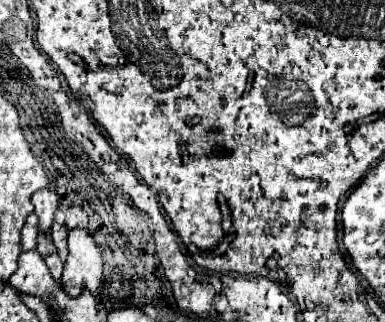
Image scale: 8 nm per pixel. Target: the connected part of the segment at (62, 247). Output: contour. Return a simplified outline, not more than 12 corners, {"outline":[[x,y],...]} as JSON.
{"outline":[[54,222],[51,237],[63,263],[68,256],[66,226]]}

